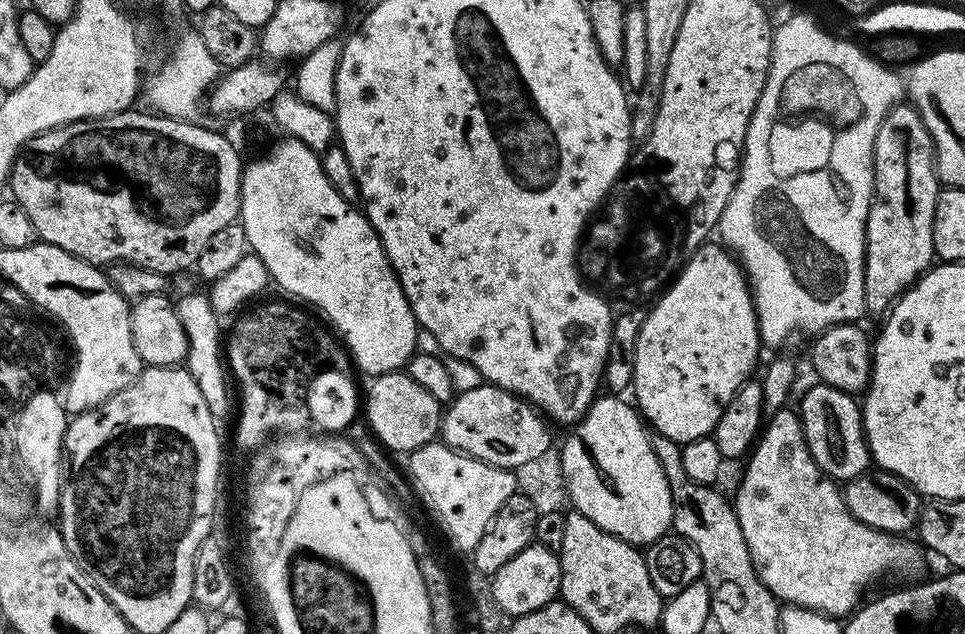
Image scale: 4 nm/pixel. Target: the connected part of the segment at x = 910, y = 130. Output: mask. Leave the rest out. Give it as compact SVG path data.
M897 103L888 111L872 151L872 205L864 227L864 312L883 317L903 292L915 284L929 268L933 267L934 250L934 206L940 193L941 183L936 175L932 139L916 113L907 103Z

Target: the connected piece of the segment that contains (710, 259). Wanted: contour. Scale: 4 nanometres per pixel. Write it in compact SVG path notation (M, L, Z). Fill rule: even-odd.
M705 242L697 248L696 253L692 255L688 263L685 264L684 269L680 271L679 276L676 277L676 281L669 286L667 292L663 293L651 305L651 308L653 307L652 312L650 308L650 311L645 315L644 325L636 343L634 393L636 392L637 401L635 400L635 403L638 405L643 419L657 433L676 441L681 446L690 443L692 440L702 439L709 434L715 433L716 424L722 418L722 414L724 413L724 409L727 408L728 403L735 398L736 393L739 392L742 385L749 383L751 376L748 375L755 370L756 359L760 356L760 348L762 349L760 322L756 319L756 306L745 273L742 271L741 265L737 263L733 255L725 247L722 247L719 243L716 243L717 245L712 243Z

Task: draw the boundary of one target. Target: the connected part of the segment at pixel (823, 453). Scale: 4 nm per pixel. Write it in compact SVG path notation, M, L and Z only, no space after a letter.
M813 383L813 388L804 392L800 400L798 415L802 422L802 434L806 438L806 446L810 446L810 454L820 469L837 482L847 482L858 478L869 471L870 457L868 455L868 440L864 436L864 418L857 397L850 392L843 392L829 384Z

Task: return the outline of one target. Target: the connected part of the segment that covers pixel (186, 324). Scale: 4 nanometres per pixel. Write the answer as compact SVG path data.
M192 292L178 300L180 321L188 339L188 358L186 367L188 373L198 382L198 390L202 390L202 398L206 398L206 406L210 406L210 414L218 422L231 417L234 412L234 396L228 393L230 376L226 371L226 352L222 347L222 332L220 336L221 317L212 309L212 301L207 295Z

